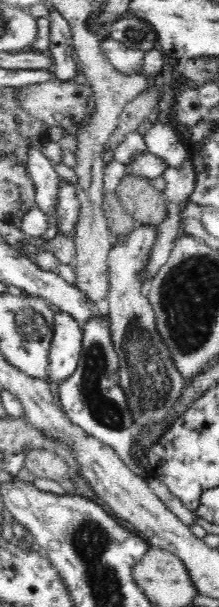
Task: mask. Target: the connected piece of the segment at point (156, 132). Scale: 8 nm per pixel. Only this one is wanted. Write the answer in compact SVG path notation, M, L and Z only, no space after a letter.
M155 121L144 135L146 151L160 157L170 167L181 167L187 151L173 124Z

